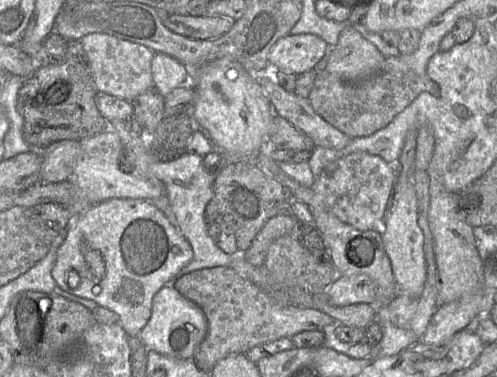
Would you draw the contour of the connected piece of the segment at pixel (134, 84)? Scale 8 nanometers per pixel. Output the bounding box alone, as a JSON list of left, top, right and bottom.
[80,33,155,102]

